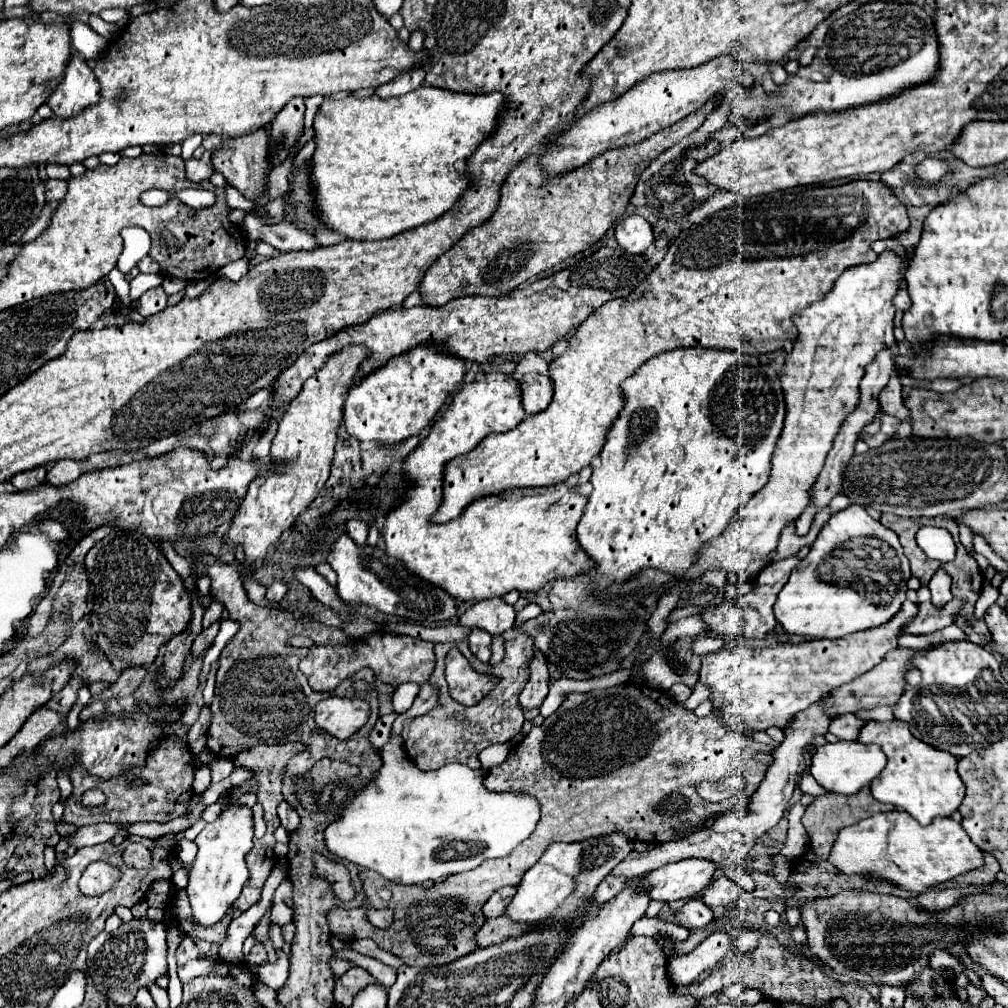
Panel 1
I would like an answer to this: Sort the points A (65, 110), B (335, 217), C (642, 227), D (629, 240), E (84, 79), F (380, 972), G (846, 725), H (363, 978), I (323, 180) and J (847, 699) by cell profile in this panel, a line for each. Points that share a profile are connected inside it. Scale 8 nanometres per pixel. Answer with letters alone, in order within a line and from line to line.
A E
B I
C D
F
G
H
J

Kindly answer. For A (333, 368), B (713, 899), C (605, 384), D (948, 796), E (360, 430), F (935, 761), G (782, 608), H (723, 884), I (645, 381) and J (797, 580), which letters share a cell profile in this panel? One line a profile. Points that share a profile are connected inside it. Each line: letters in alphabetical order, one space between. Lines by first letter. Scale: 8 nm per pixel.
A
B H
C
D F
E
G J
I

